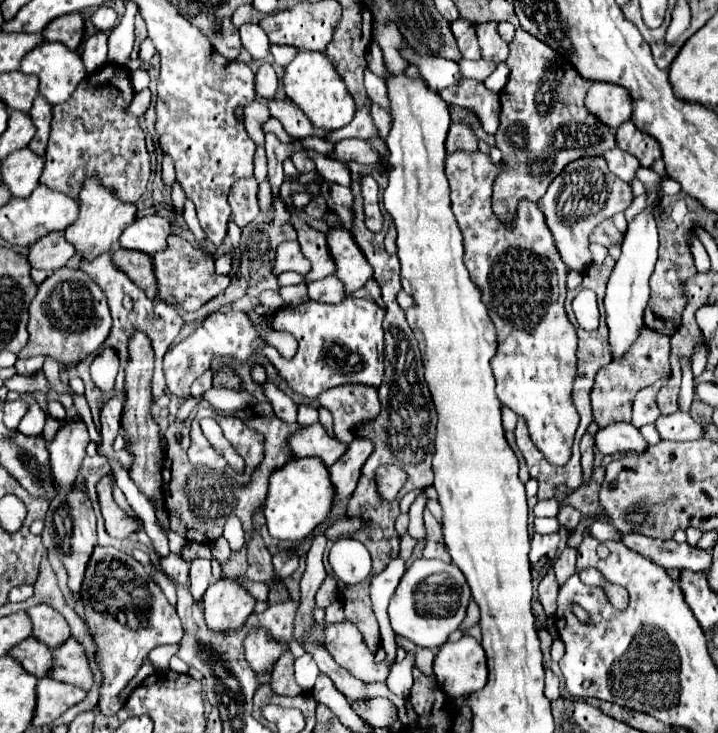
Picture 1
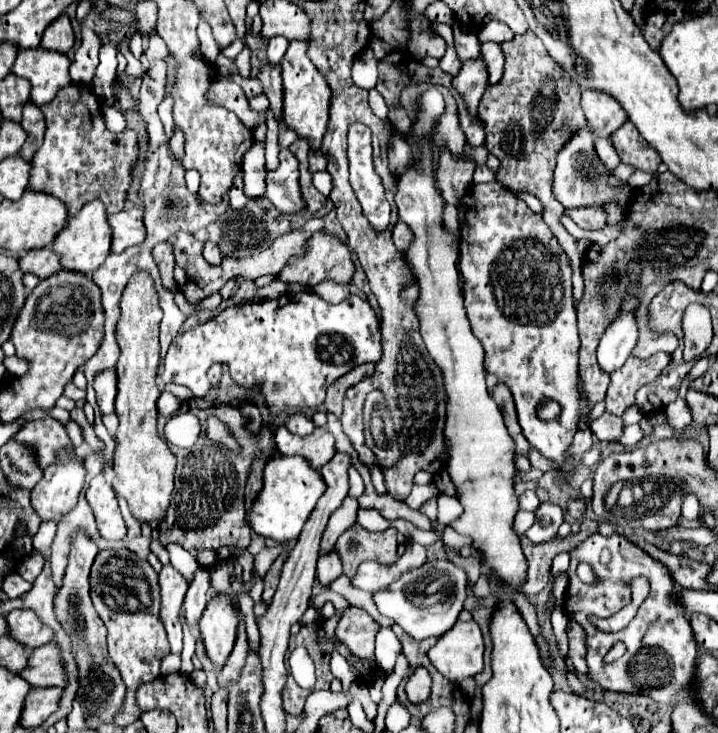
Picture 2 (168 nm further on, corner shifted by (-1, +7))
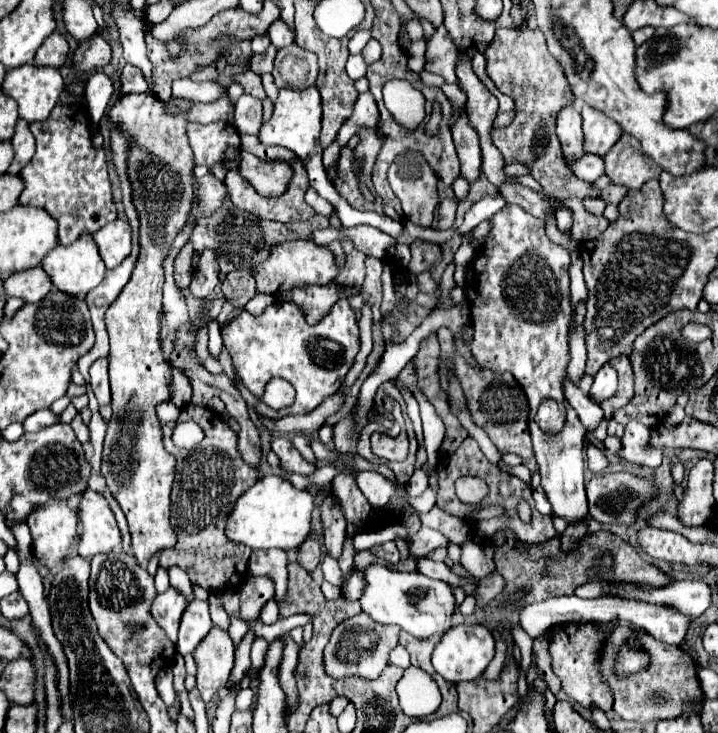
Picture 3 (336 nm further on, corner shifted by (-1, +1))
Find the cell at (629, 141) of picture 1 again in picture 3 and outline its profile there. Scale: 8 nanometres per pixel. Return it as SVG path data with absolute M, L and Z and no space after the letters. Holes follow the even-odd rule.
M623 134L605 156L605 174L613 184L625 184L635 190L647 180L659 178L661 168L643 154L641 144L633 136Z

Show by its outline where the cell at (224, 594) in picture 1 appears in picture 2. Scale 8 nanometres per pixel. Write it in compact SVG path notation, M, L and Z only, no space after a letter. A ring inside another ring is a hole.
M221 594L209 600L199 620L199 630L207 656L213 660L215 668L223 668L225 660L233 650L235 636L237 636L237 622L239 622L239 614L231 606L229 598Z

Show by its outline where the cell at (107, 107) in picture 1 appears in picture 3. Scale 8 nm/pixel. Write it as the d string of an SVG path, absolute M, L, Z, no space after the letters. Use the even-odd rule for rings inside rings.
M57 104L47 120L43 120L43 122L33 122L33 124L31 124L31 132L33 132L33 136L35 136L35 140L37 140L37 152L35 152L33 160L19 172L19 176L21 176L23 182L25 182L25 190L23 190L19 202L21 202L21 204L31 204L31 206L41 206L41 208L45 208L49 214L53 214L53 218L57 218L57 222L59 222L59 244L65 244L65 246L71 244L71 242L75 242L77 236L79 236L83 230L87 230L87 232L93 234L93 232L101 230L105 224L113 222L113 220L117 218L117 208L115 208L115 204L113 204L113 200L111 200L111 180L109 180L109 170L107 170L107 154L105 154L103 148L93 148L91 122L89 122L85 104Z

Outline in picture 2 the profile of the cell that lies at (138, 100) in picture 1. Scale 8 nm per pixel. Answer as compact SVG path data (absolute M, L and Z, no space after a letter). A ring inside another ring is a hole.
M105 106L101 110L103 114L103 120L105 120L105 126L111 130L111 132L123 132L125 126L127 126L127 120L123 116L121 110L117 110L115 106Z

